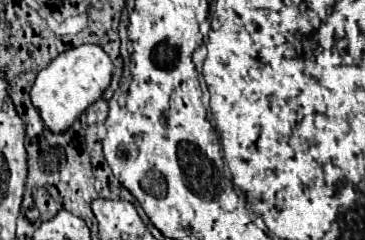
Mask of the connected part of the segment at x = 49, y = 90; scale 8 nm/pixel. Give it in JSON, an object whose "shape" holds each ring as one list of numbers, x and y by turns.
{"shape":[[79,45,57,55,35,79,29,91,31,103,39,111,45,127,53,133,65,133,77,121,77,117,93,105,109,87,113,75,111,57,99,45]]}

